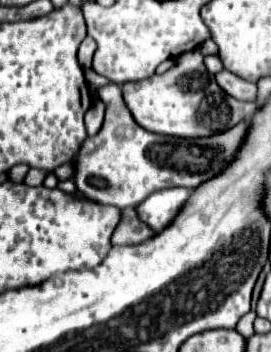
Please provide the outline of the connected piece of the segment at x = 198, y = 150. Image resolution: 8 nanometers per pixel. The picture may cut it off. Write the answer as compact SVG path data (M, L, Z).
M109 83L99 87L97 97L107 103L105 123L97 135L87 137L81 143L73 159L73 181L77 191L87 199L115 205L119 209L137 207L155 191L169 187L195 189L203 181L215 177L225 165L233 161L233 155L239 149L249 125L249 121L243 121L223 133L205 139L177 139L149 133L139 127L123 105L119 85Z

